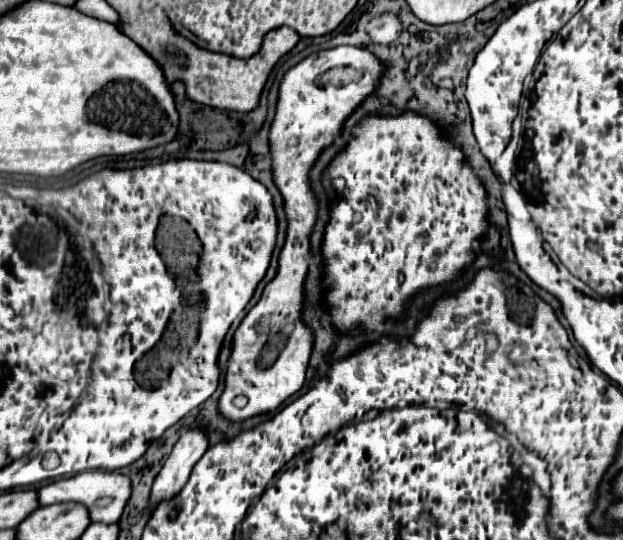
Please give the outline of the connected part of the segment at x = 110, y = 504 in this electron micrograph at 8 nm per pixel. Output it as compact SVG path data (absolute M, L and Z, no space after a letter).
M87 471L67 479L53 481L41 489L37 489L39 505L53 505L53 503L81 503L89 511L89 519L93 523L117 523L123 513L123 507L131 495L131 481L127 475L107 473L107 471Z

